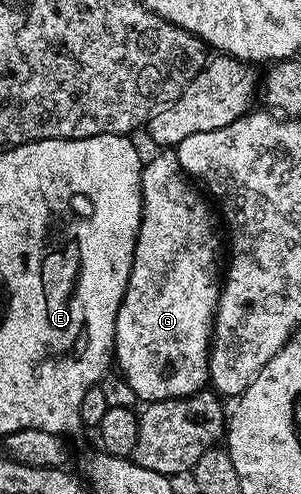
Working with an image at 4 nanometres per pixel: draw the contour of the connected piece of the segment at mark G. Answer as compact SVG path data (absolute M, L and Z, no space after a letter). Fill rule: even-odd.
M174 151L156 152L159 153L143 166L143 217L139 223L129 282L117 310L113 353L118 371L143 402L191 396L208 387L207 359L211 356L215 311L221 291L219 255L225 252L224 237L219 237L221 224L216 209L207 205L208 197L198 187L191 188L192 181Z

